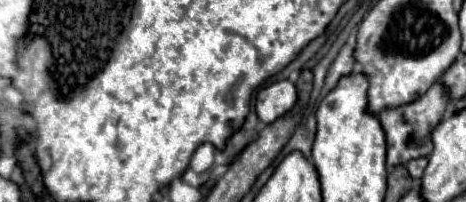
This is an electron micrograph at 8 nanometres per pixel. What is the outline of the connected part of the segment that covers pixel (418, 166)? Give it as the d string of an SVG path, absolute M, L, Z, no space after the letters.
M418 158L418 160L410 160L410 162L408 162L408 172L410 172L410 176L412 176L414 180L418 180L418 178L422 176L422 172L424 172L426 164L428 164L428 158Z

